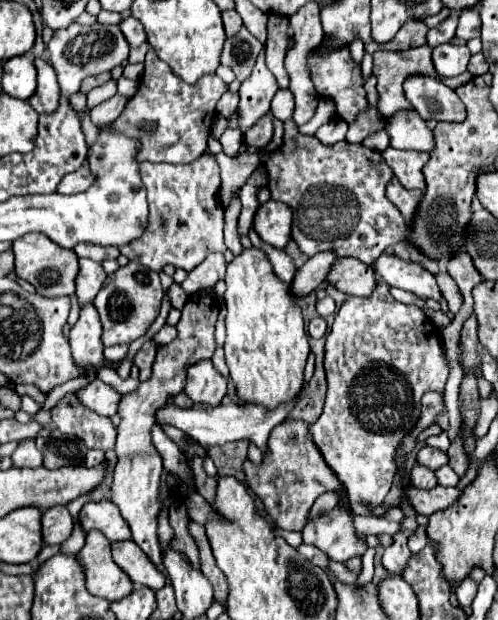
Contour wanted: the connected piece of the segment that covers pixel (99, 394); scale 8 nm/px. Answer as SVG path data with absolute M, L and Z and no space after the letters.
M99 378L93 380L89 386L77 390L75 396L79 398L79 402L83 406L87 406L89 410L93 410L97 414L103 414L107 418L111 418L117 412L117 404L121 400L121 394L115 392L105 382L101 382Z

